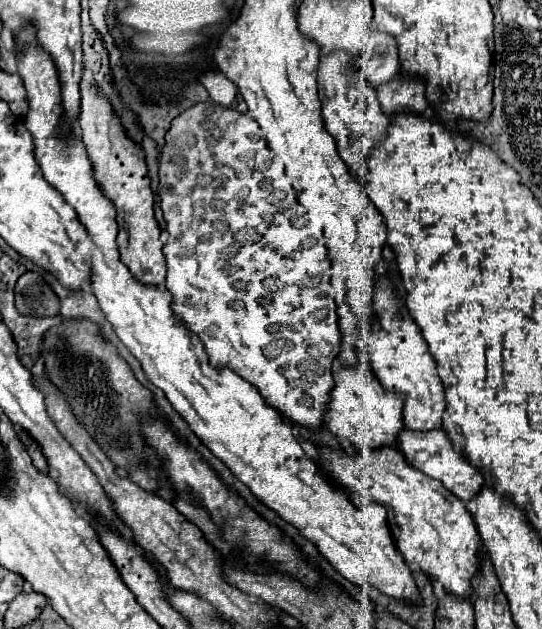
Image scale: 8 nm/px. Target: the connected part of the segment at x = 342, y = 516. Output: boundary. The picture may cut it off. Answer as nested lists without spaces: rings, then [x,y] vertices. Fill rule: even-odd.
[[[33,30],[21,32],[19,40],[27,44],[23,56],[17,56],[17,64],[29,100],[25,126],[33,134],[35,158],[45,180],[59,190],[67,204],[79,214],[81,224],[85,224],[95,244],[91,252],[91,290],[97,296],[105,318],[113,324],[119,340],[141,362],[147,378],[165,392],[173,410],[181,414],[195,436],[219,460],[223,460],[265,506],[275,510],[285,522],[293,524],[307,540],[311,540],[343,578],[359,584],[360,589],[373,586],[381,594],[399,602],[421,606],[421,594],[413,572],[395,550],[387,510],[381,504],[367,504],[363,510],[353,506],[347,492],[319,472],[317,462],[303,452],[291,426],[287,426],[283,418],[263,402],[255,386],[227,368],[217,372],[209,366],[201,340],[177,322],[169,306],[171,294],[165,288],[151,288],[137,282],[129,268],[119,260],[115,242],[115,208],[105,200],[101,188],[93,180],[85,144],[79,134],[71,140],[59,138],[61,90],[57,70],[49,56],[35,46]]]

